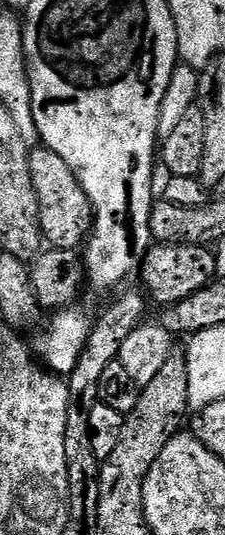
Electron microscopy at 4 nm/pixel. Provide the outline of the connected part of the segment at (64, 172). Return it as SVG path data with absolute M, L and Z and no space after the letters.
M45 145L31 148L27 154L29 177L37 195L37 218L43 240L51 247L60 250L69 248L70 243L79 243L85 238L91 224L89 199L73 175L70 167L59 154Z

